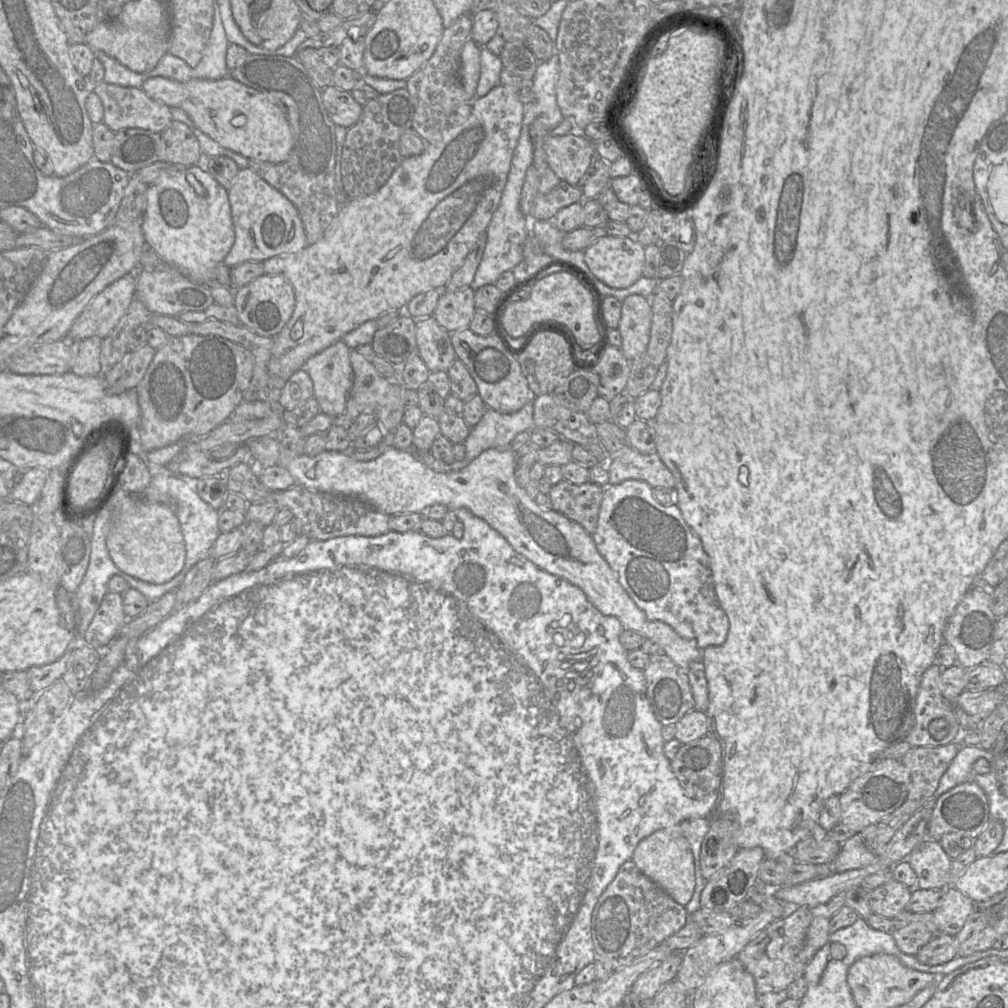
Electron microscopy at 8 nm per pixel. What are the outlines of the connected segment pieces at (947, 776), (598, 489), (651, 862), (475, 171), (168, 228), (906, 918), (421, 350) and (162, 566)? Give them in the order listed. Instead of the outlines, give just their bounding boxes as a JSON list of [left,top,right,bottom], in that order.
[[933,747,993,798],[548,480,603,535],[631,830,695,907],[262,85,525,380],[142,164,235,306],[891,911,939,955],[415,316,457,372],[106,496,185,584]]

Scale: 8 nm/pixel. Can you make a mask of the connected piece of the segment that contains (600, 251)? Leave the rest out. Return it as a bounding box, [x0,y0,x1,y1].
[584,235,645,289]

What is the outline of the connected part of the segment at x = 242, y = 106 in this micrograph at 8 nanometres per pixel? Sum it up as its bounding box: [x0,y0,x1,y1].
[141,75,291,163]

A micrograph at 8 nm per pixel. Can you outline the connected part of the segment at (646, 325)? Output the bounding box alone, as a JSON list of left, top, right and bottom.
[617,295,652,362]

